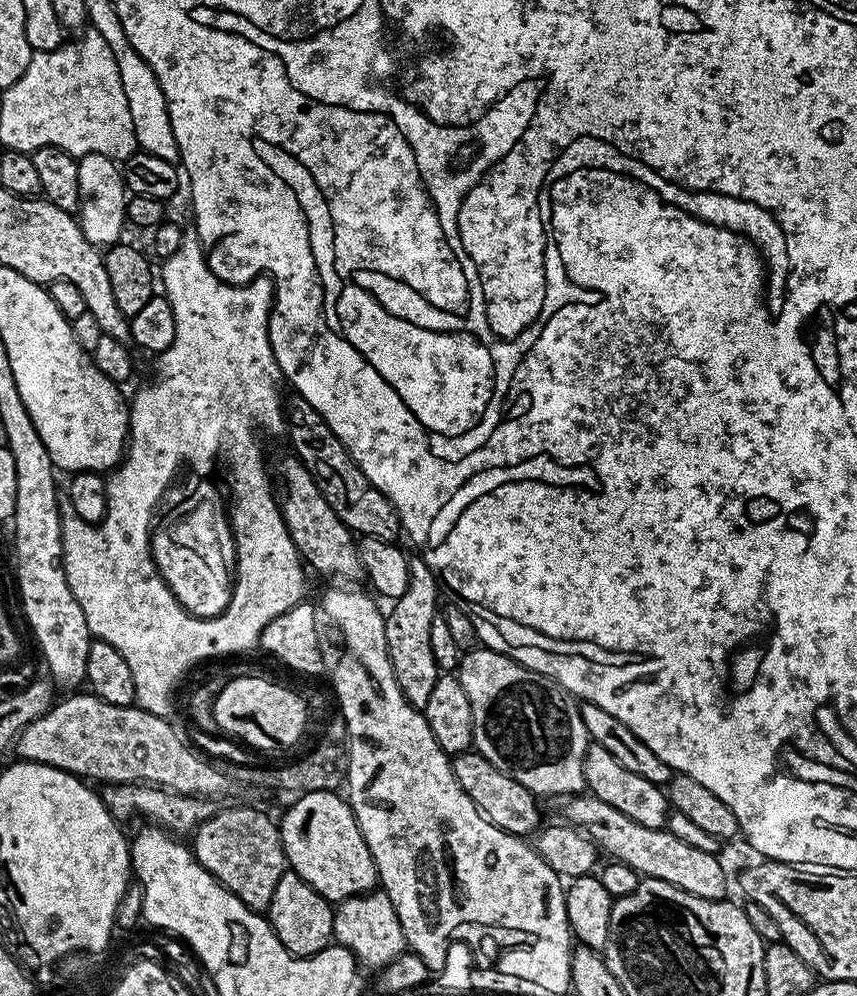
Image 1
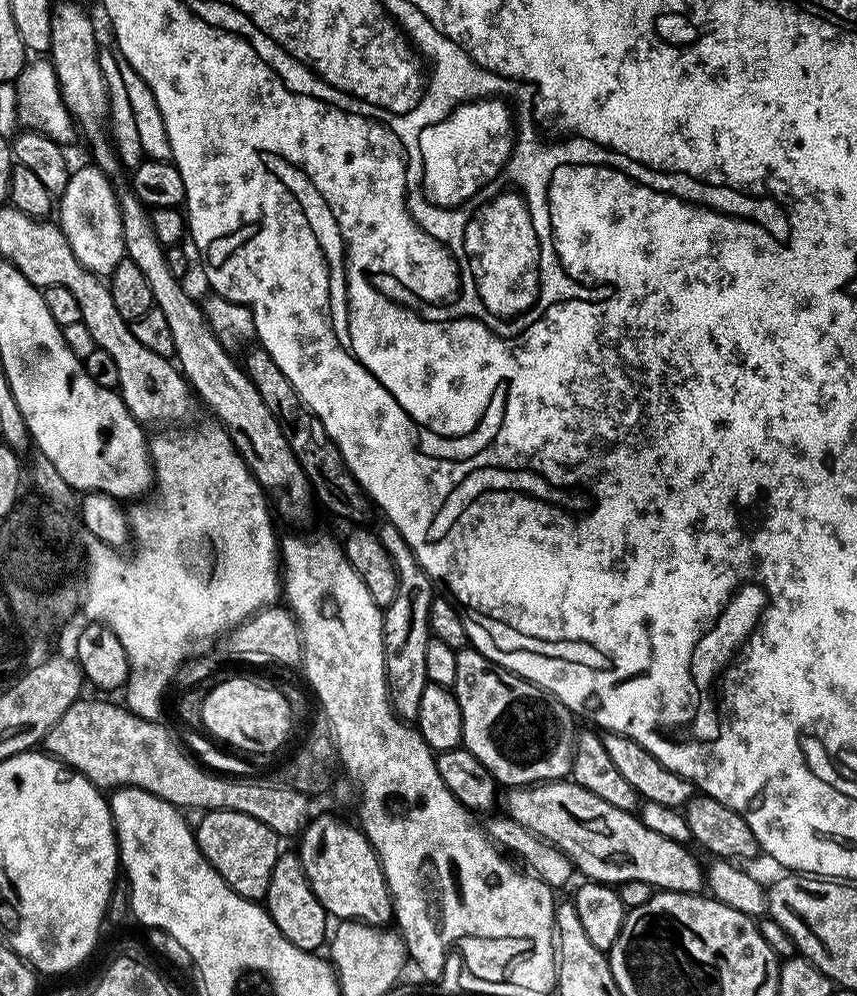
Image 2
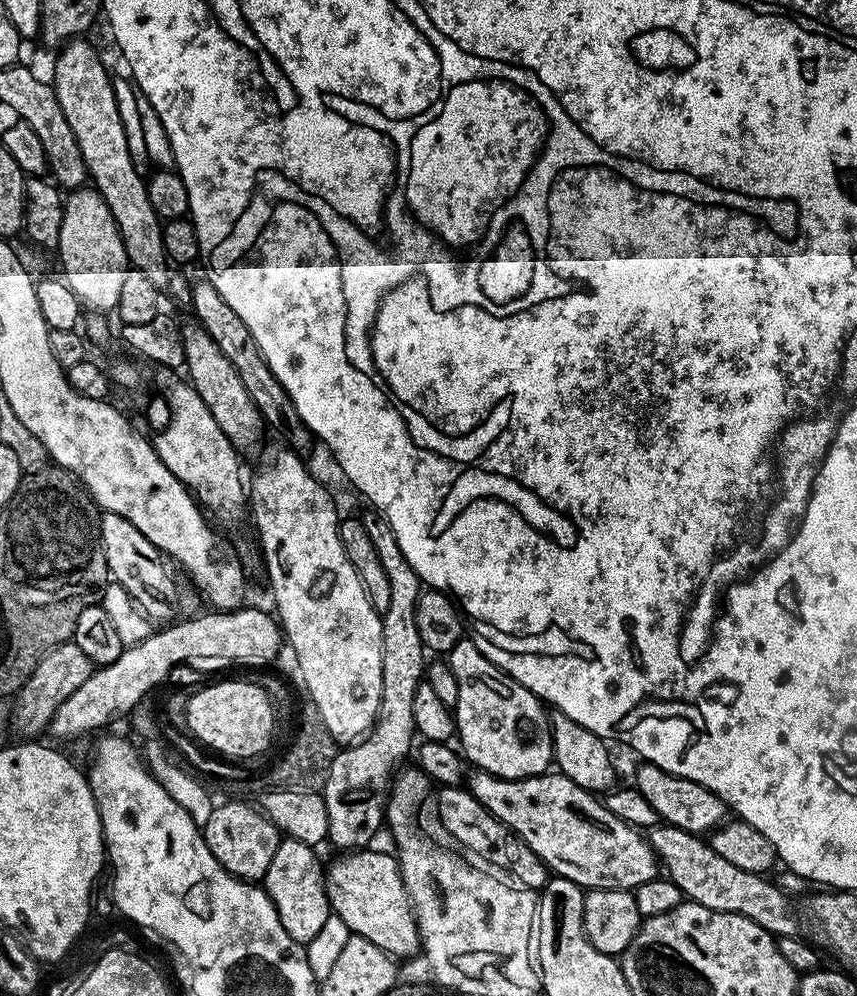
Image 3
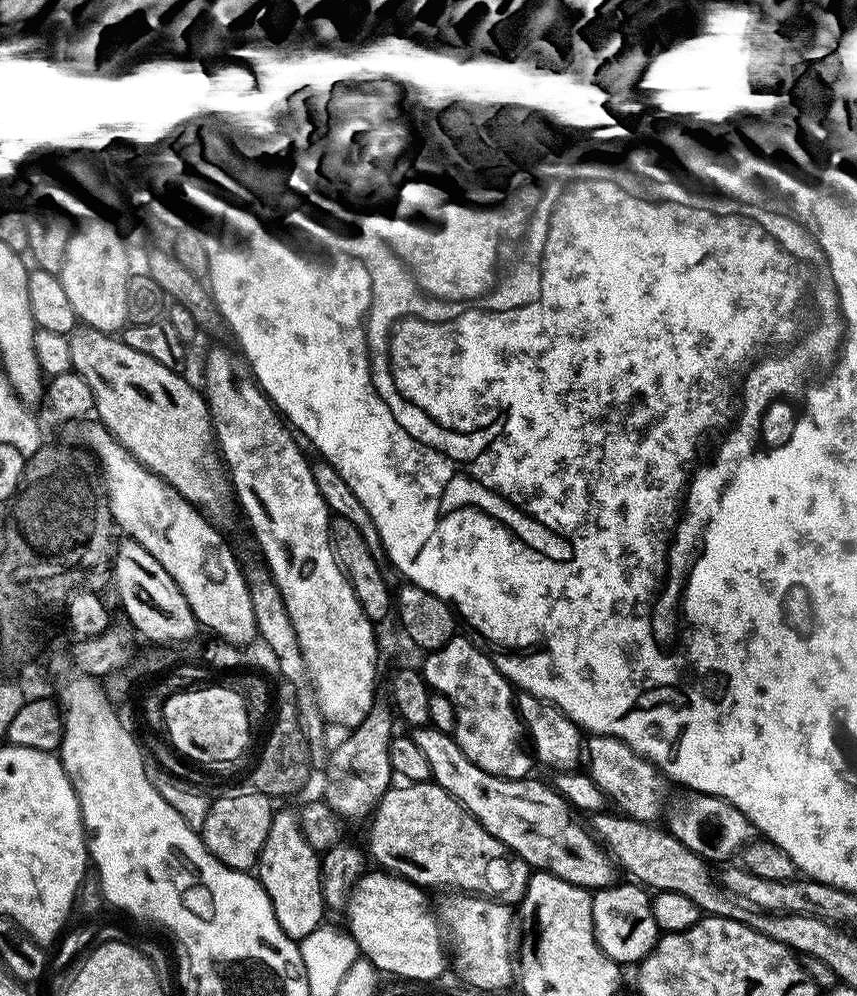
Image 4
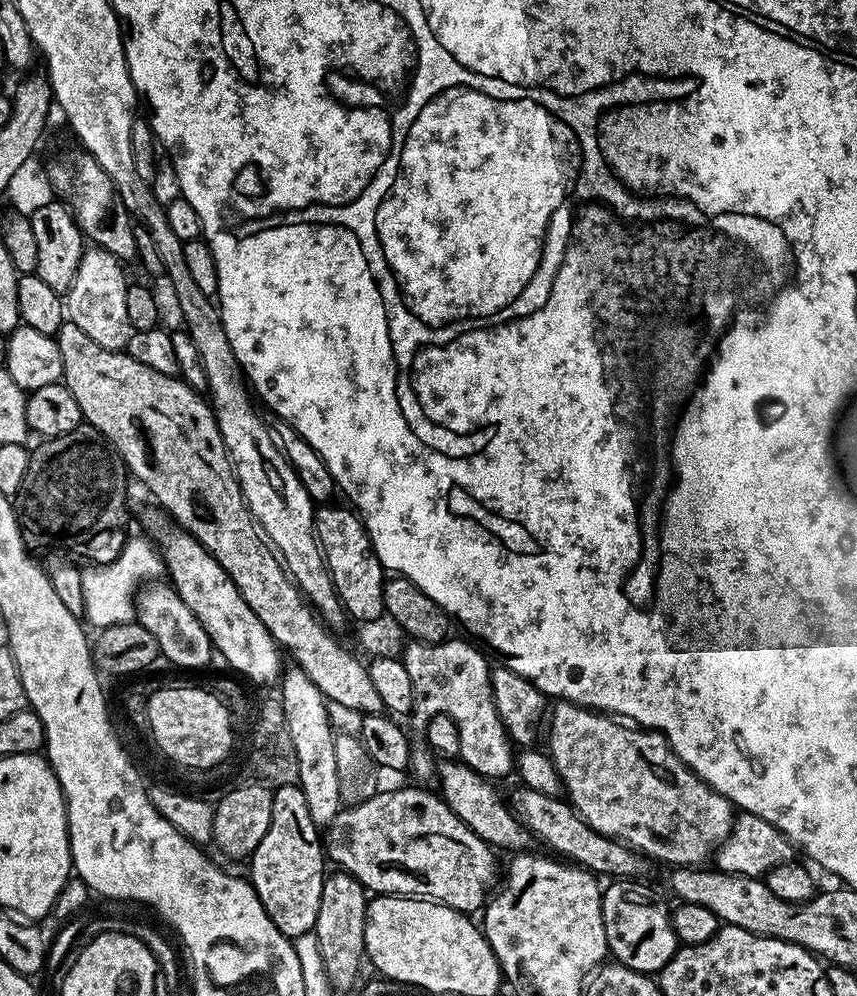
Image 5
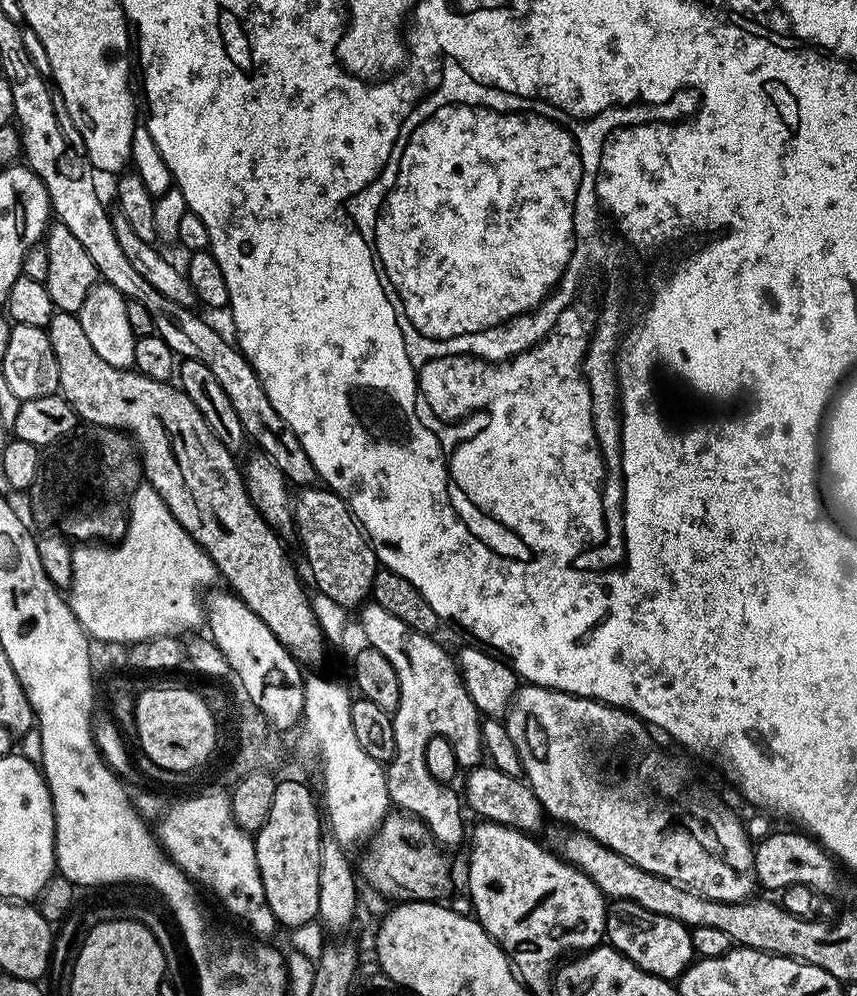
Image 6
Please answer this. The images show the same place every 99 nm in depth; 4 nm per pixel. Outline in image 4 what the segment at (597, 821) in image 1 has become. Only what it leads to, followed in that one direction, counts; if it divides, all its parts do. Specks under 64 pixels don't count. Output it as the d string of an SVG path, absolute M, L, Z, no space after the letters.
M431 726L414 728L411 729L410 735L414 742L418 742L422 752L426 754L431 779L438 786L442 786L442 790L446 790L446 794L450 794L457 800L478 823L486 826L486 830L490 830L490 834L494 834L494 838L498 838L498 842L510 846L510 850L514 850L514 854L522 857L527 862L529 869L552 872L558 878L562 878L574 886L589 890L607 888L608 885L617 883L618 868L612 857L605 852L604 845L592 835L591 831L585 825L583 828L576 821L578 816L572 805L562 798L562 794L556 792L551 783L543 784L540 780L532 780L533 778L507 780L504 776L490 774L474 762L470 762L470 758L466 758L455 735L437 728Z

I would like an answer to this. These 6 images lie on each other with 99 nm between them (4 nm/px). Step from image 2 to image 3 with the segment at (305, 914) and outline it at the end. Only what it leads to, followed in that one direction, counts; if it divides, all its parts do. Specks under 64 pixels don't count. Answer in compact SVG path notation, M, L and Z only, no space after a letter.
M281 839L278 850L274 850L274 859L270 861L270 870L266 870L262 881L262 887L276 907L286 934L290 934L290 938L294 938L302 946L307 946L317 937L330 913L326 868L323 863L320 865L316 852L317 849L306 842Z

